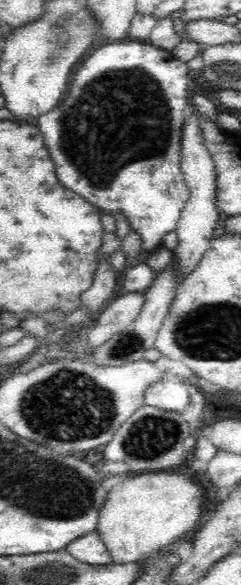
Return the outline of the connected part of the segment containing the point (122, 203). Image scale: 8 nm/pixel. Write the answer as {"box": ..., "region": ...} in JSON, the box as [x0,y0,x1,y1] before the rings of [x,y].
{"box":[36,40,191,260],"region":[[[124,40],[105,42],[92,49],[74,68],[70,84],[66,91],[66,96],[52,110],[37,116],[36,125],[40,129],[44,146],[50,153],[50,158],[54,163],[56,178],[60,185],[74,193],[80,195],[88,203],[114,216],[120,213],[126,217],[132,234],[140,236],[140,260],[159,250],[162,246],[163,238],[175,231],[177,222],[180,220],[181,210],[189,199],[188,187],[186,186],[180,162],[180,136],[182,136],[182,126],[186,118],[186,110],[191,102],[188,100],[188,78],[189,71],[187,63],[178,60],[171,52],[162,48],[156,48],[153,44],[143,44],[139,41]]]}

